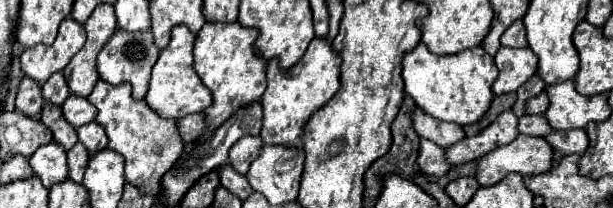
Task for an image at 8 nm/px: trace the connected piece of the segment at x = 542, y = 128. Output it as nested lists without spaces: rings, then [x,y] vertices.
[[[522,115],[518,119],[518,131],[524,135],[534,135],[534,137],[546,137],[552,127],[546,121],[544,115]]]

